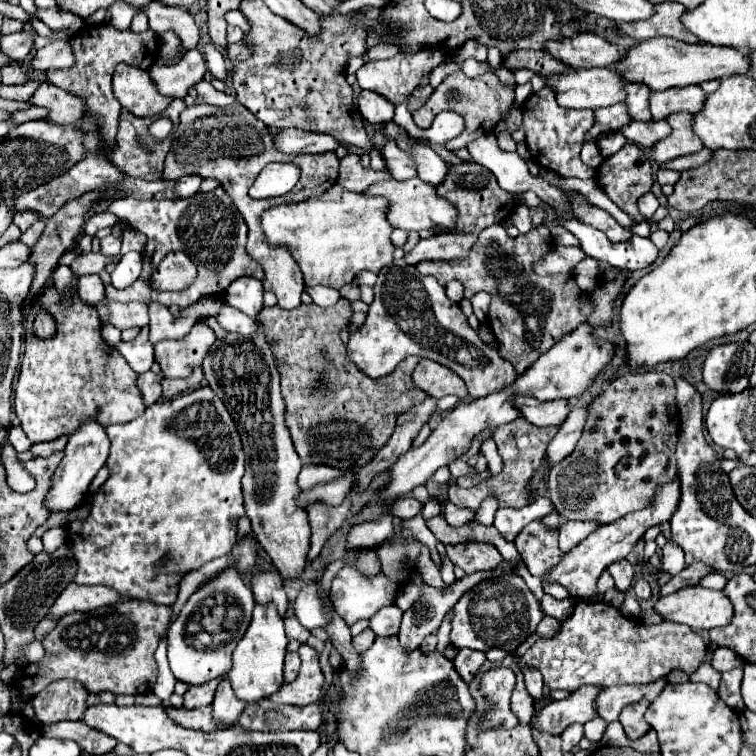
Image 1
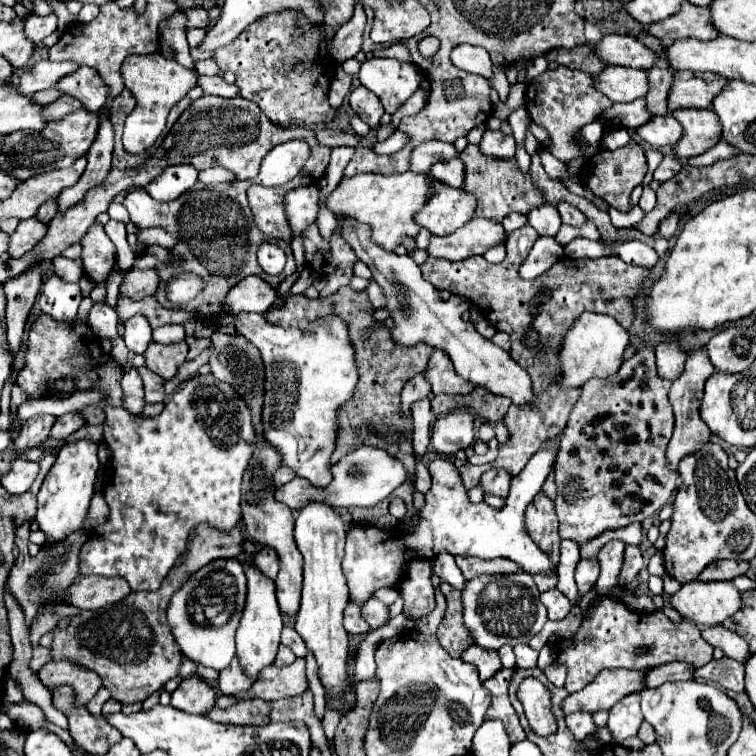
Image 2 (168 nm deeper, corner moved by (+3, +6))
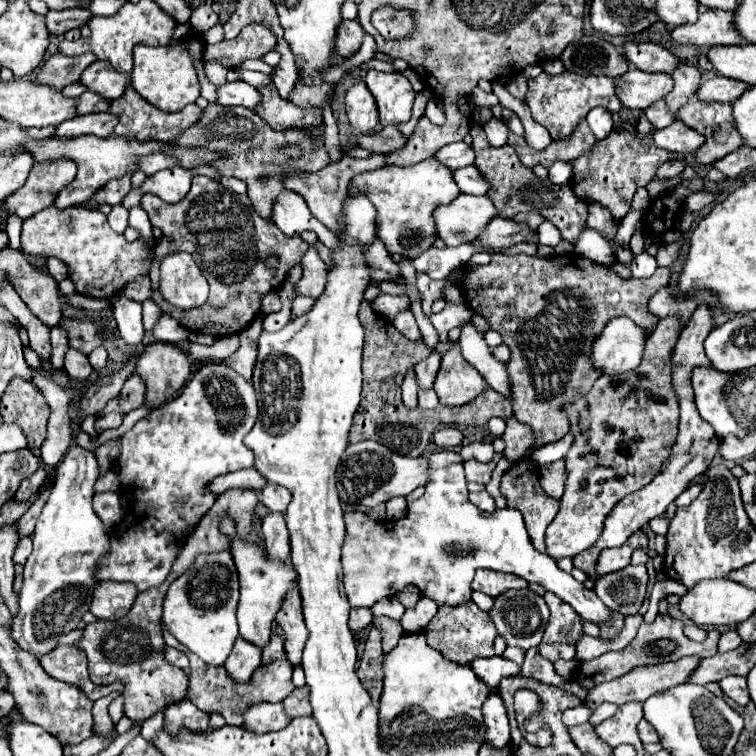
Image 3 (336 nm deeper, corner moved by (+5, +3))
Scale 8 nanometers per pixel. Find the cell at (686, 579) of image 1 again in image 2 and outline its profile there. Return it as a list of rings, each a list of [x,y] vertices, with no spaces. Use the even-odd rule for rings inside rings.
[[[721,561],[717,565],[709,565],[699,581],[729,581],[729,579],[735,579],[735,577],[741,577],[745,575],[749,569],[749,563],[747,561]]]

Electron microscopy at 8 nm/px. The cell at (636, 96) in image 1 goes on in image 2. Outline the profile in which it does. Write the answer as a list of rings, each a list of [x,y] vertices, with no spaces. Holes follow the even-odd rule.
[[[653,67],[649,69],[649,93],[647,93],[647,103],[649,111],[653,115],[669,115],[669,89],[673,85],[675,73],[669,67]]]

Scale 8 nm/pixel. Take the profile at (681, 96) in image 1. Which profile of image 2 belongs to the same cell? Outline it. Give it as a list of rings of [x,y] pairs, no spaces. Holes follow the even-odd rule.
[[[691,77],[687,81],[677,79],[669,95],[669,107],[671,111],[677,107],[711,107],[713,99],[723,91],[727,83],[729,81],[725,77],[717,77],[713,81],[703,81],[699,77]]]

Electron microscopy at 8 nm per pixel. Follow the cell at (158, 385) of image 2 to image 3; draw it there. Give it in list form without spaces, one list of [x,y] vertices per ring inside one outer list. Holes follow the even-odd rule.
[[[131,374],[125,380],[121,396],[123,396],[121,412],[125,412],[125,414],[131,412],[131,410],[135,410],[135,408],[139,408],[139,406],[143,406],[143,402],[145,402],[145,384],[141,382],[141,376]]]

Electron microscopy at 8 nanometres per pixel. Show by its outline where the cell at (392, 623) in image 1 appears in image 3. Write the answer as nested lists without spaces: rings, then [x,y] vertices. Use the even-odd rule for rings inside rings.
[[[351,608],[351,618],[349,618],[349,628],[351,630],[365,630],[371,626],[373,612],[371,608]]]

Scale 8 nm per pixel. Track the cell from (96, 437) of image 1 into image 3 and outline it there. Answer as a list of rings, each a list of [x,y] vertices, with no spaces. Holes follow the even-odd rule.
[[[73,444],[59,462],[59,468],[55,468],[49,500],[33,532],[33,552],[23,566],[23,588],[19,592],[19,614],[13,618],[13,638],[37,658],[51,652],[59,636],[77,628],[77,622],[89,610],[91,590],[99,582],[93,570],[97,560],[109,550],[109,536],[107,526],[91,508],[97,476],[99,464],[95,454]]]

